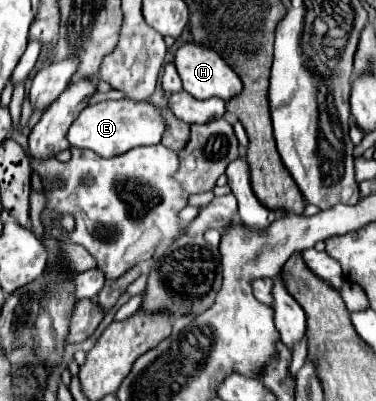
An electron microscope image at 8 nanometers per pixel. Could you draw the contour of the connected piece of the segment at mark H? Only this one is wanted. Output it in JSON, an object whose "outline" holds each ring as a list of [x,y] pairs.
{"outline":[[[195,42],[183,44],[175,52],[175,66],[183,80],[183,90],[187,90],[197,100],[207,100],[211,96],[231,100],[233,96],[237,96],[243,90],[241,78],[235,74],[235,70],[221,58],[221,54],[217,54],[217,50],[213,50],[209,46],[201,46]]]}

